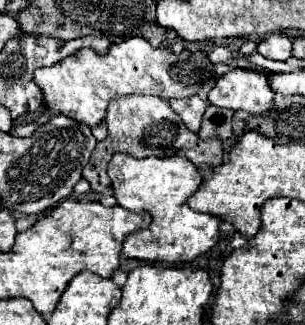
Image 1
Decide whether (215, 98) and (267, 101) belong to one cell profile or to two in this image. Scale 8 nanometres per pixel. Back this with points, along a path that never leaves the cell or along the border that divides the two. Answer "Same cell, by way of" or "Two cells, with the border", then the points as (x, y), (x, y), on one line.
Same cell, by way of (237, 98), (263, 97)

